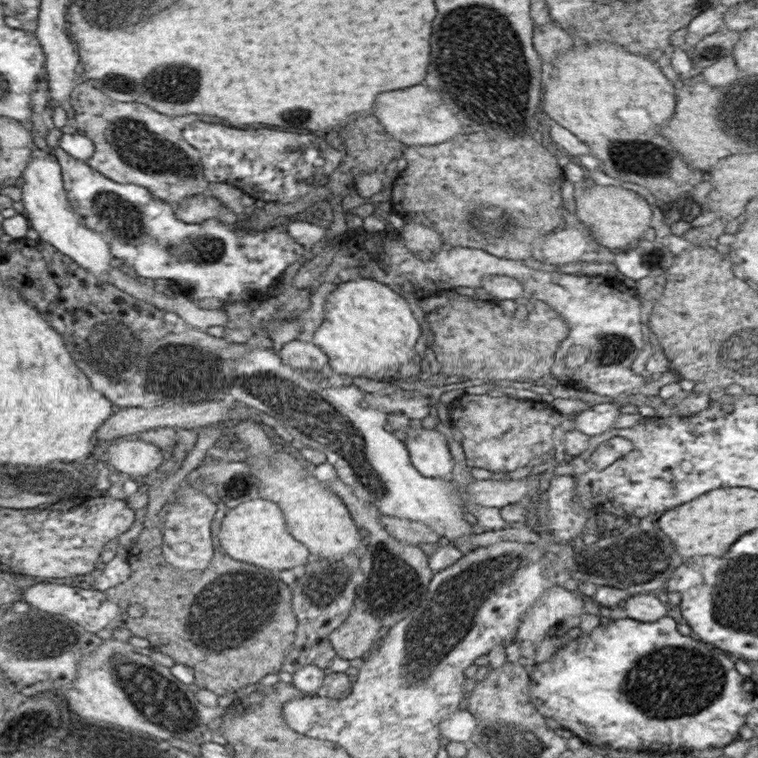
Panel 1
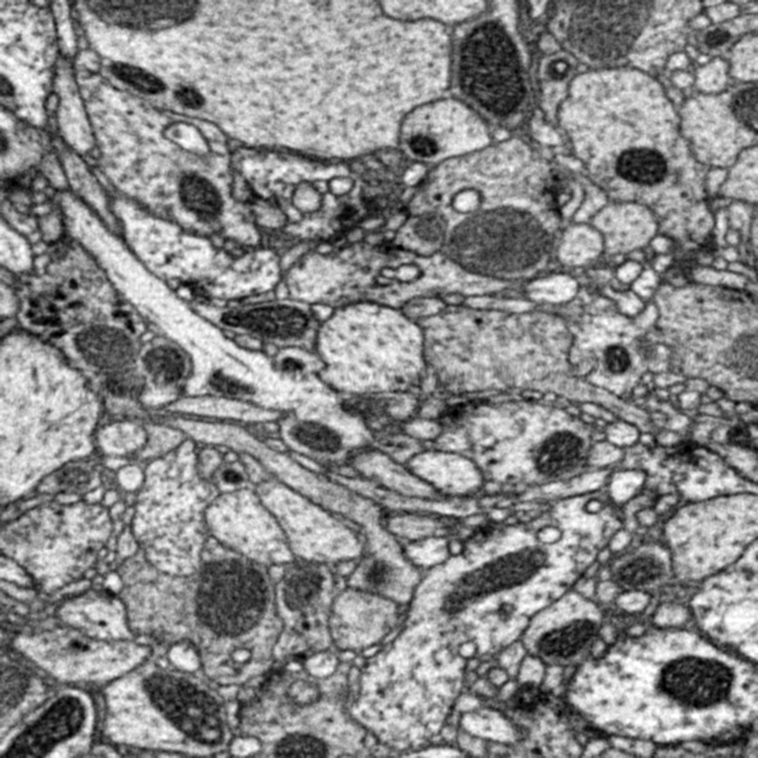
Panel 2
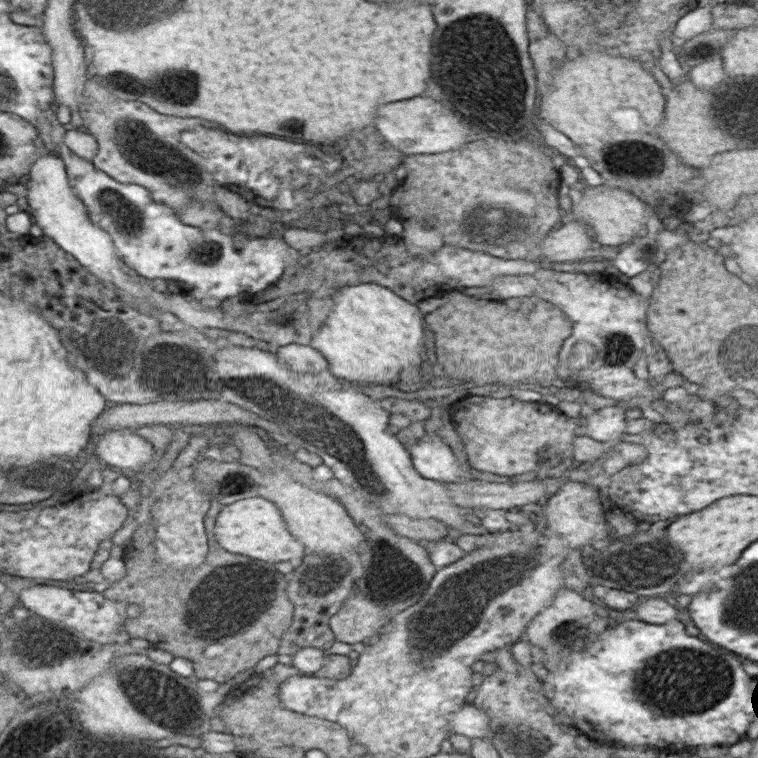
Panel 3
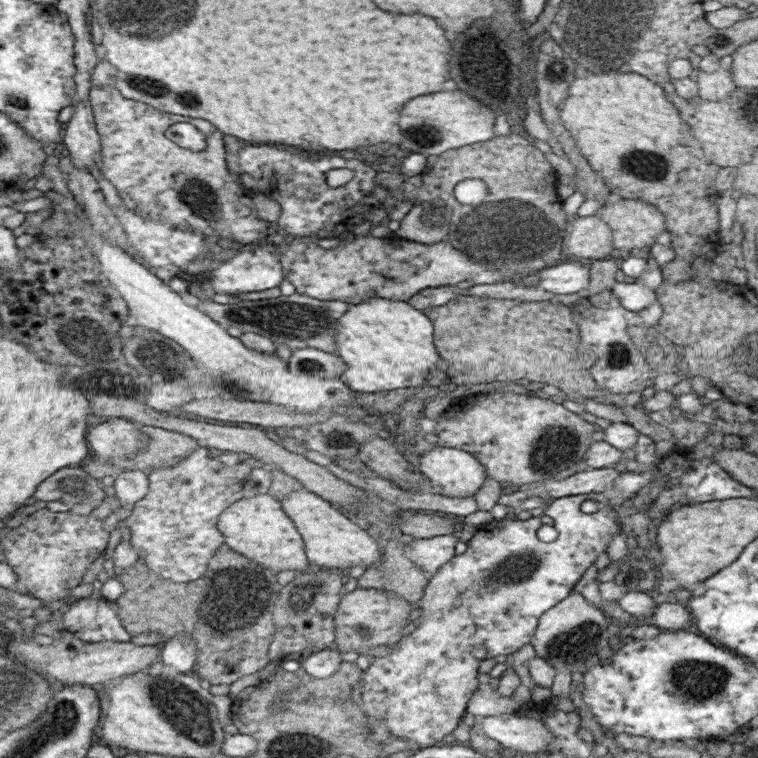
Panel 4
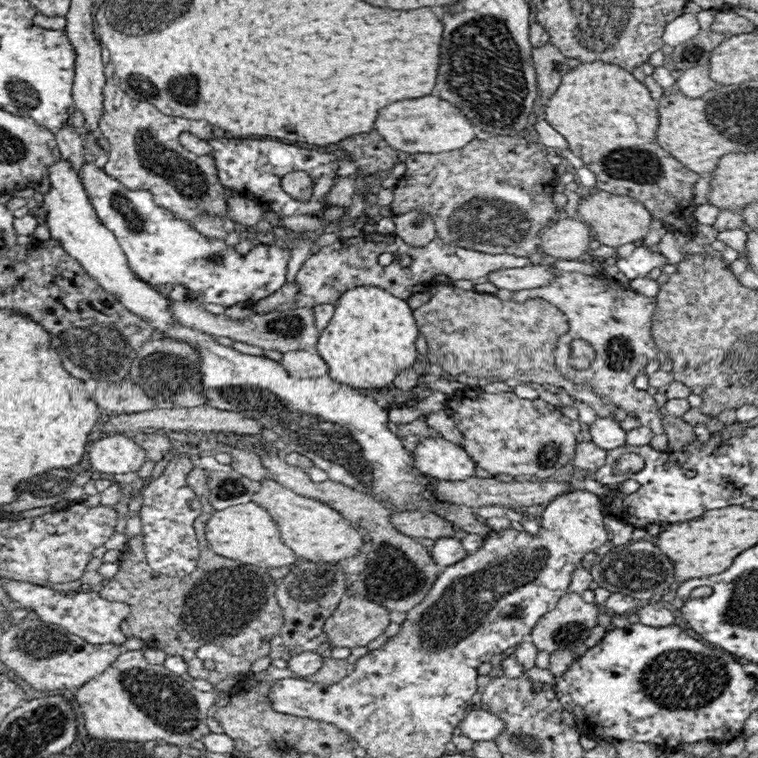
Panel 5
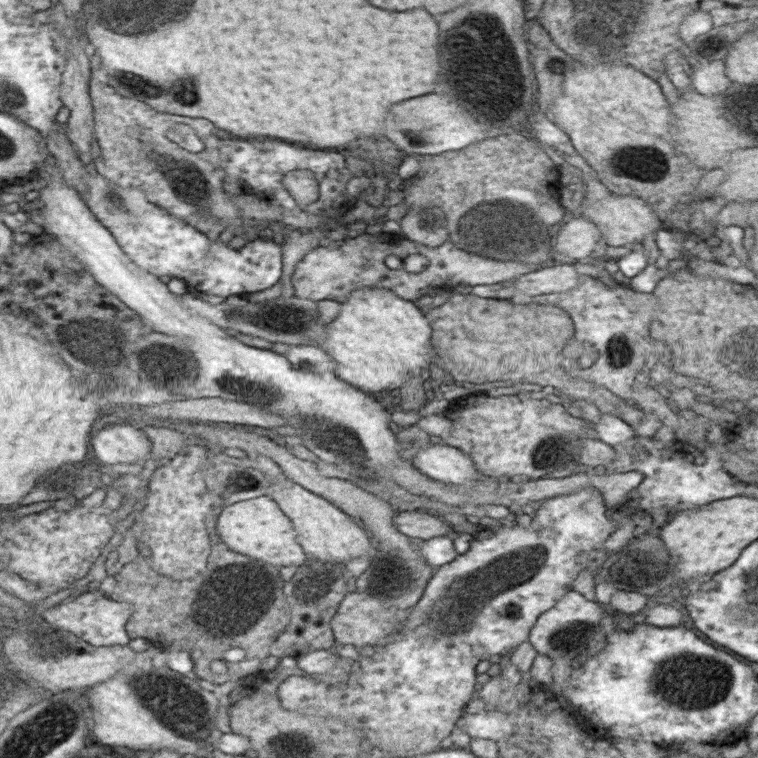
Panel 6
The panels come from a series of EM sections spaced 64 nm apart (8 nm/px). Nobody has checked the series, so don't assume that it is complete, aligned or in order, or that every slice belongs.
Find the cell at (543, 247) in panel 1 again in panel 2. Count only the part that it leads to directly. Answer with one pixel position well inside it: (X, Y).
(580, 246)

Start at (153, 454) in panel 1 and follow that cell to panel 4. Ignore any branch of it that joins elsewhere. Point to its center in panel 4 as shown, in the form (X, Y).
(119, 437)

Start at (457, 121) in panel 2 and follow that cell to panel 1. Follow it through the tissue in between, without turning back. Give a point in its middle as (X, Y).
(416, 116)

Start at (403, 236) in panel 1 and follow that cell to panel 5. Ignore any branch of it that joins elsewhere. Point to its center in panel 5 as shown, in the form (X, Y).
(415, 228)

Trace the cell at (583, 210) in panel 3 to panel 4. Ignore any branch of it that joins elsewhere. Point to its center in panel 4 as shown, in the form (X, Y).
(633, 225)

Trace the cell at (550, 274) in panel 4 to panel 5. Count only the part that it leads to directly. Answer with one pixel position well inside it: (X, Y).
(518, 279)

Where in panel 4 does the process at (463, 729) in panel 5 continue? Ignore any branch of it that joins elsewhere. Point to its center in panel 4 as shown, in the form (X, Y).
(516, 734)

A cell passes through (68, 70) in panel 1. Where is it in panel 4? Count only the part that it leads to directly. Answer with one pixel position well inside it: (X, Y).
(80, 136)

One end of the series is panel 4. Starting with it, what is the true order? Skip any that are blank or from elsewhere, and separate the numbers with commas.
4, 2, 6, 5, 3, 1

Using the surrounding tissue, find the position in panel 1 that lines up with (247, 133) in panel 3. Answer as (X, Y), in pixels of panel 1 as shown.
(251, 127)

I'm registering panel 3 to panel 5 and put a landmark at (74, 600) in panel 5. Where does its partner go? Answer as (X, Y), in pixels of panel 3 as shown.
(79, 599)

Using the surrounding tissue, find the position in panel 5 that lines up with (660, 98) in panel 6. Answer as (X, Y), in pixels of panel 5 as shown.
(650, 103)

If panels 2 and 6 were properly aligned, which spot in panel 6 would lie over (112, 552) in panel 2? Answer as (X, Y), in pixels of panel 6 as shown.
(111, 559)

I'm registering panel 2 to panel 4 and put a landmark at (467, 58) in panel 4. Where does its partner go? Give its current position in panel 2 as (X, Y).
(474, 62)

